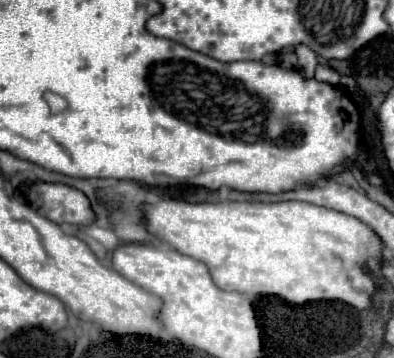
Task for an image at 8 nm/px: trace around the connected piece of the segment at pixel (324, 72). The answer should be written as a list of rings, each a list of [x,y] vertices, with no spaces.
[[[319,64],[317,70],[315,70],[315,78],[317,78],[317,80],[323,80],[323,82],[329,82],[329,84],[333,84],[333,86],[337,86],[341,76],[339,76],[339,72],[335,72],[333,68],[329,68],[329,66],[325,66],[325,64]]]

